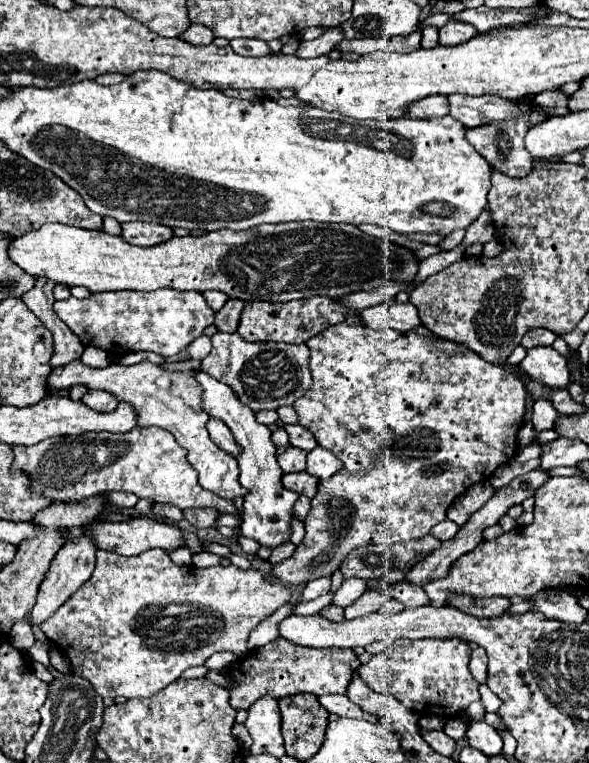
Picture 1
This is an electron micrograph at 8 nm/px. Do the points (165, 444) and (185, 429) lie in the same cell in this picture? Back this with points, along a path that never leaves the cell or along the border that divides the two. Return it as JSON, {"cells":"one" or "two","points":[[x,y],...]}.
{"cells":"two","points":[[138,426],[157,426],[169,431],[175,438],[175,441],[183,449],[186,449],[190,466],[193,466],[193,469],[196,471]]}

